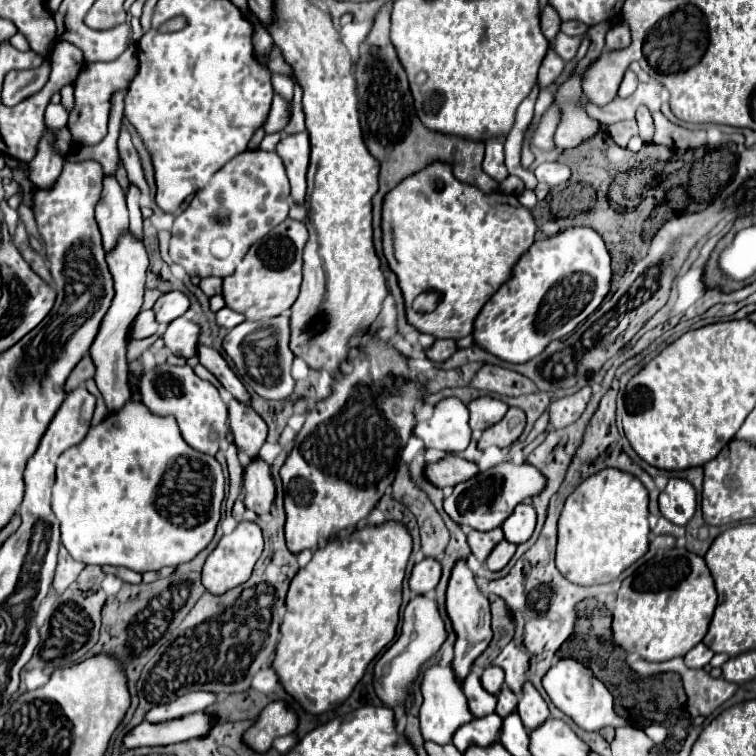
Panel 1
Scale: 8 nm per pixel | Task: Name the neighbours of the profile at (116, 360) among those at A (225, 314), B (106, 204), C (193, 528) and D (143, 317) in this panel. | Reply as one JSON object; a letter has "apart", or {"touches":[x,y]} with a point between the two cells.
{"A":"apart","B":{"touches":[116,239]},"C":{"touches":[122,406]},"D":{"touches":[133,321]}}

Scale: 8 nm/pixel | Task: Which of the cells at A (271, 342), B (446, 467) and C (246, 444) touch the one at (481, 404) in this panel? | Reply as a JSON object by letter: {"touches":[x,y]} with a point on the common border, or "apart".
{"A":"apart","B":"apart","C":"apart"}

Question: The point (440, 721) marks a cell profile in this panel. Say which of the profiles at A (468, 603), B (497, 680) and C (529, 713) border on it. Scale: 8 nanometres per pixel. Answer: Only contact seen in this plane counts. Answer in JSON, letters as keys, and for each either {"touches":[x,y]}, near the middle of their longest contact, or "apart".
{"A":{"touches":[455,675]},"B":"apart","C":"apart"}

